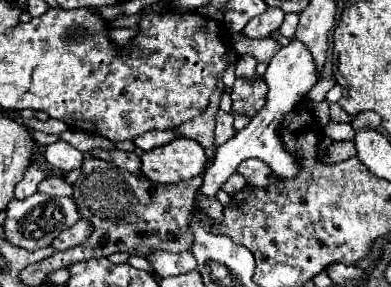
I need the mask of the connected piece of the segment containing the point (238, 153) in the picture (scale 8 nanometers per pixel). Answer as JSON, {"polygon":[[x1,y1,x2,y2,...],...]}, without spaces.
{"polygon":[[292,38,290,44,284,46,270,60,264,80,270,86,270,90,266,94,266,104,262,106,262,112,256,112,254,120,244,130,240,130,232,140,224,142,222,146,216,148,216,158,208,166,202,186,198,188,204,198,216,198,216,192,222,188,222,184,236,172,238,164,248,158,258,158,258,160,266,162,274,170,274,174,282,176,284,180,292,180,294,176,298,176,298,160,294,160,294,156,290,156,282,148,282,140,278,140,278,124,282,124,282,116,286,116,286,112,290,112,290,108,296,108,296,104,302,102,302,98,318,82,316,64,314,64,314,58,310,56,310,50,300,40]]}

